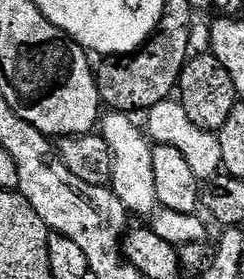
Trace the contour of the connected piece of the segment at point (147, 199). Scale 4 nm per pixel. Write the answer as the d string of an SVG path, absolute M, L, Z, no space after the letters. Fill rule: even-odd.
M110 111L101 118L100 135L110 148L110 184L115 195L131 214L139 213L142 219L149 218L159 208L156 195L156 179L152 176L152 145L147 134L134 122L128 113Z

